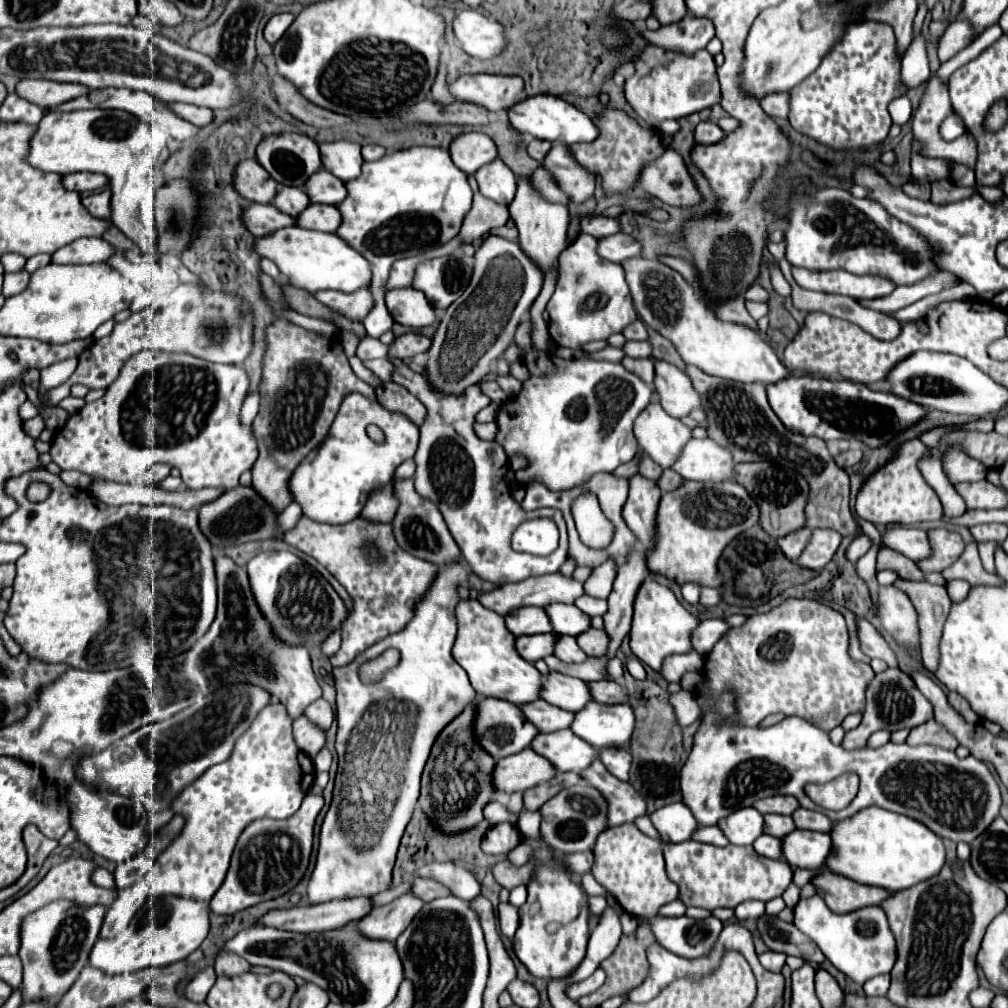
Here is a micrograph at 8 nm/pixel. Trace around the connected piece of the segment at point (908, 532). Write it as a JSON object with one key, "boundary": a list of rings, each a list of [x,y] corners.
{"boundary":[[[893,528],[885,534],[883,542],[889,548],[901,552],[903,556],[907,556],[915,562],[927,560],[933,554],[929,534],[923,528]]]}

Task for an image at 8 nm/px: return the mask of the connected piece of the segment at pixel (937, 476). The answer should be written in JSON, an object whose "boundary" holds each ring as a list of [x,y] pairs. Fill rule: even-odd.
{"boundary":[[[935,462],[933,472],[923,474],[923,476],[925,476],[925,480],[933,486],[933,490],[937,492],[937,496],[939,496],[939,500],[941,500],[941,504],[943,504],[945,516],[957,518],[957,516],[961,516],[961,514],[965,512],[965,502],[961,500],[961,496],[959,496],[959,494],[955,492],[955,488],[953,488],[953,484],[951,484],[951,482],[947,480],[947,476],[943,474],[943,468],[941,468],[939,462]]]}

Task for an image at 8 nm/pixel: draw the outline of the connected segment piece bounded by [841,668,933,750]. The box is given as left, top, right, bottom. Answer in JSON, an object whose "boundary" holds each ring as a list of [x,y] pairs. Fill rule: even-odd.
{"boundary":[[[887,668],[885,672],[875,674],[875,678],[867,686],[867,704],[863,710],[863,720],[855,730],[845,732],[845,738],[841,746],[845,750],[861,750],[867,746],[867,740],[877,730],[901,730],[901,728],[915,728],[923,722],[933,718],[933,704],[919,692],[919,688],[913,684],[911,676],[905,674],[899,668]]]}

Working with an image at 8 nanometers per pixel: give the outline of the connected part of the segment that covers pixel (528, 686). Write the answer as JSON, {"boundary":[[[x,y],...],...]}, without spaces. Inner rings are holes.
{"boundary":[[[463,600],[455,610],[459,632],[453,646],[453,658],[469,674],[477,696],[493,696],[513,704],[527,704],[541,698],[543,674],[527,660],[517,656],[515,636],[507,630],[505,620],[489,612],[479,600]]]}

